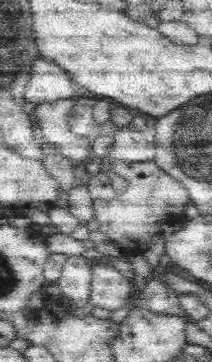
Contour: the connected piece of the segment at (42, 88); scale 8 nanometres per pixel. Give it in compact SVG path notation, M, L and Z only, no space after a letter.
M44 58L34 61L29 76L23 95L30 104L40 105L76 97L76 94L72 94L74 86L70 84L66 72Z

